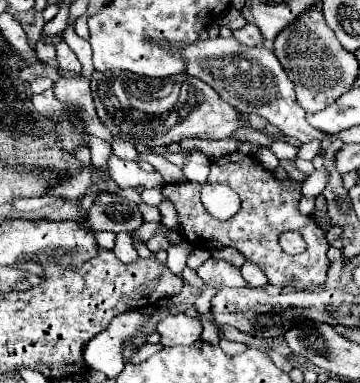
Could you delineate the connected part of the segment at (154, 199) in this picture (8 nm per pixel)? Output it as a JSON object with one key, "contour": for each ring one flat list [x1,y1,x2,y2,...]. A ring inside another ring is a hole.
{"contour":[[156,187,156,189,144,189,141,193,141,198,144,203,148,203,152,207,160,207,160,203,164,201,164,195,162,195,160,187]]}

